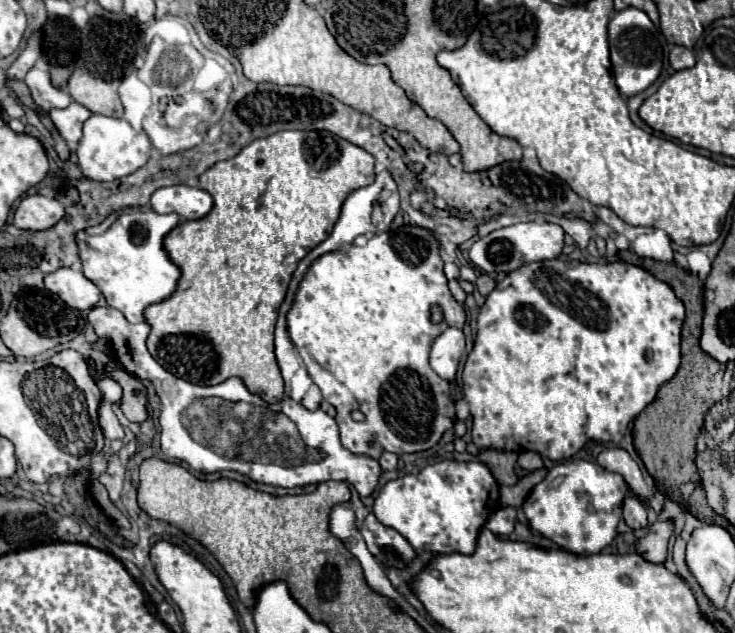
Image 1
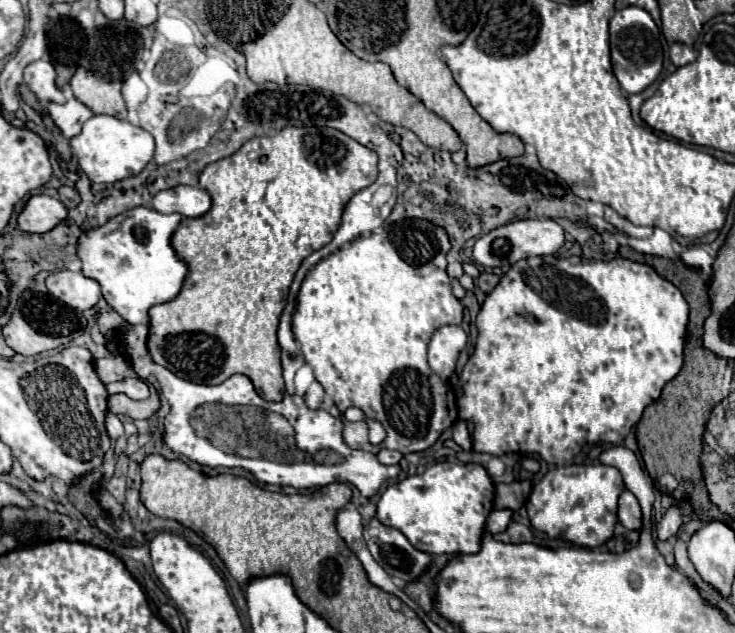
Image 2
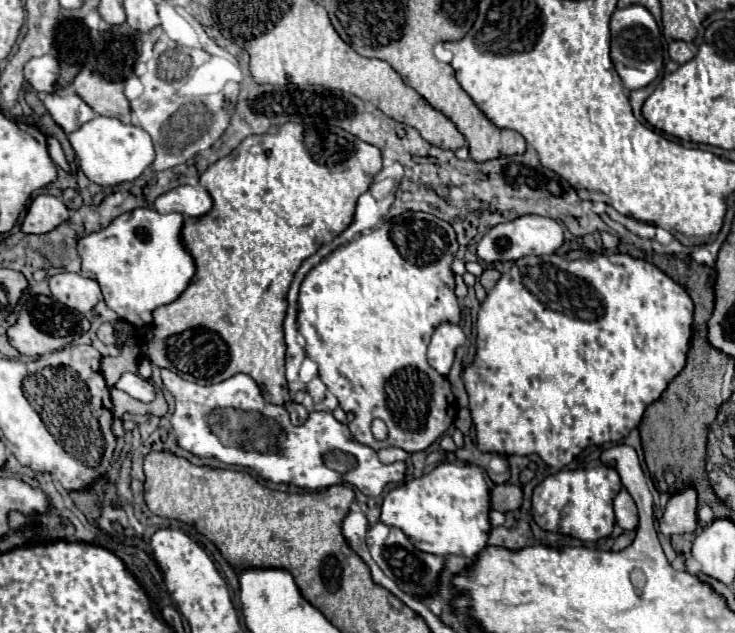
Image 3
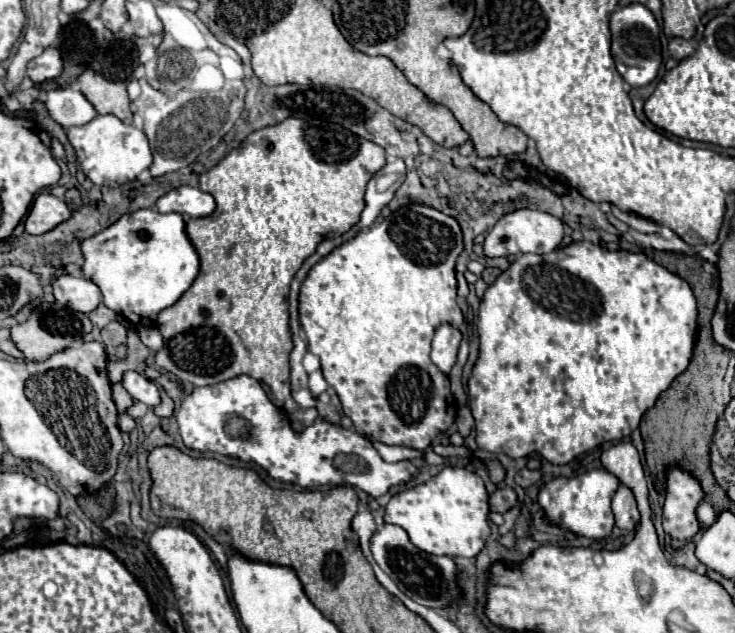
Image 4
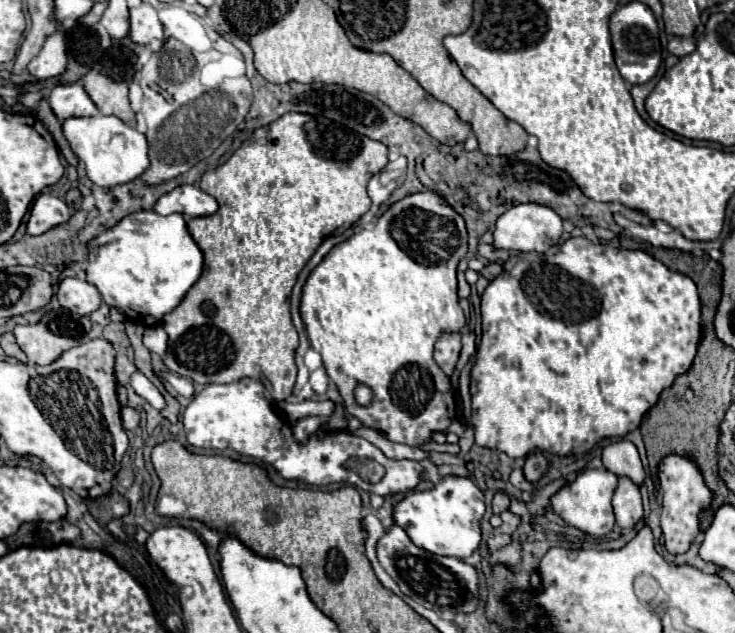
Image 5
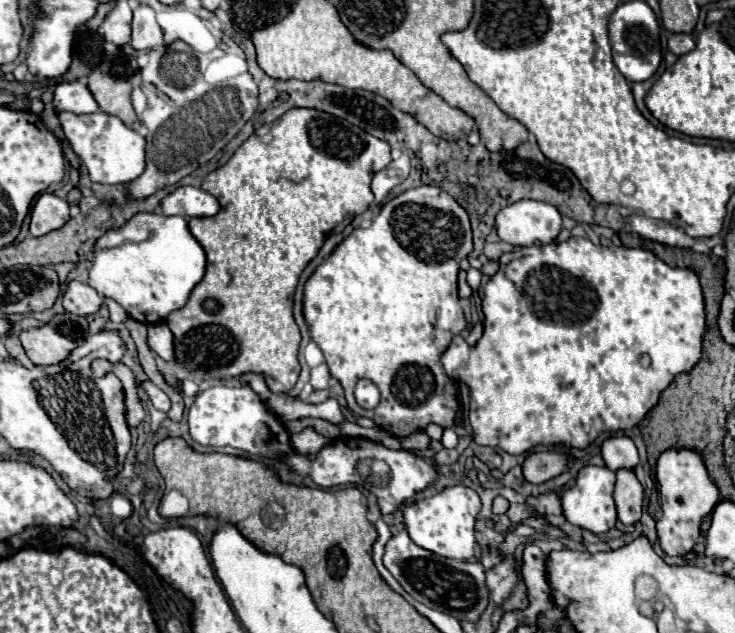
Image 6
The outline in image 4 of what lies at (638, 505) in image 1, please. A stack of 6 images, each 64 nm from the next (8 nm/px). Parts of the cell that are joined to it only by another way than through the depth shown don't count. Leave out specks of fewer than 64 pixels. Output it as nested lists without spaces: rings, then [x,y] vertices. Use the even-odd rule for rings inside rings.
[[[620,486],[612,498],[612,510],[616,516],[616,526],[622,530],[634,530],[640,520],[640,512],[636,508],[636,498],[630,488]]]

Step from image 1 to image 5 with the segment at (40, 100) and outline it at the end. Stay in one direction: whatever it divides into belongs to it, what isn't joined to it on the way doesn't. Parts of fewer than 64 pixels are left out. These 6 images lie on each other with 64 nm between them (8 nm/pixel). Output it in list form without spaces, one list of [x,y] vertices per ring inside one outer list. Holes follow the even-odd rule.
[[[58,28],[54,36],[46,38],[42,52],[28,64],[28,72],[38,80],[46,80],[62,74],[64,70],[66,70],[66,40],[62,28]]]

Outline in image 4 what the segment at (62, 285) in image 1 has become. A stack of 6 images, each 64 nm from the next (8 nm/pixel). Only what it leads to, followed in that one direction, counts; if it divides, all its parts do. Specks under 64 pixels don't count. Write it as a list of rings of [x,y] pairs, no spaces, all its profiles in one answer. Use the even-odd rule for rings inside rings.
[[[58,276],[52,282],[52,292],[56,302],[60,302],[62,306],[68,306],[70,310],[76,312],[92,312],[100,300],[102,300],[102,292],[100,288],[86,278],[76,278],[76,276]]]

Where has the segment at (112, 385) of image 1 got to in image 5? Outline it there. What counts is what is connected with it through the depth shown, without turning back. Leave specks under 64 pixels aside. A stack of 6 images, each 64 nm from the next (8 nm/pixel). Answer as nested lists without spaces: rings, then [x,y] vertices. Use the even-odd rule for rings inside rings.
[[[134,372],[132,376],[130,376],[130,386],[132,386],[132,390],[140,396],[140,398],[144,398],[148,404],[152,404],[156,410],[162,410],[164,406],[166,406],[166,402],[164,402],[164,398],[162,398],[162,394],[158,392],[158,388],[146,378],[146,376],[142,376],[142,372]]]

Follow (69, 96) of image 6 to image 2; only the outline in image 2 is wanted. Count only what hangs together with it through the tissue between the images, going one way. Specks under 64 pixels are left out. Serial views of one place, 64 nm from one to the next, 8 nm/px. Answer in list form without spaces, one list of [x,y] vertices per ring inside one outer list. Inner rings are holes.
[[[70,98],[66,104],[48,104],[48,114],[52,116],[54,124],[60,128],[64,138],[74,138],[80,134],[82,124],[94,116],[90,108],[86,108],[76,98]]]

